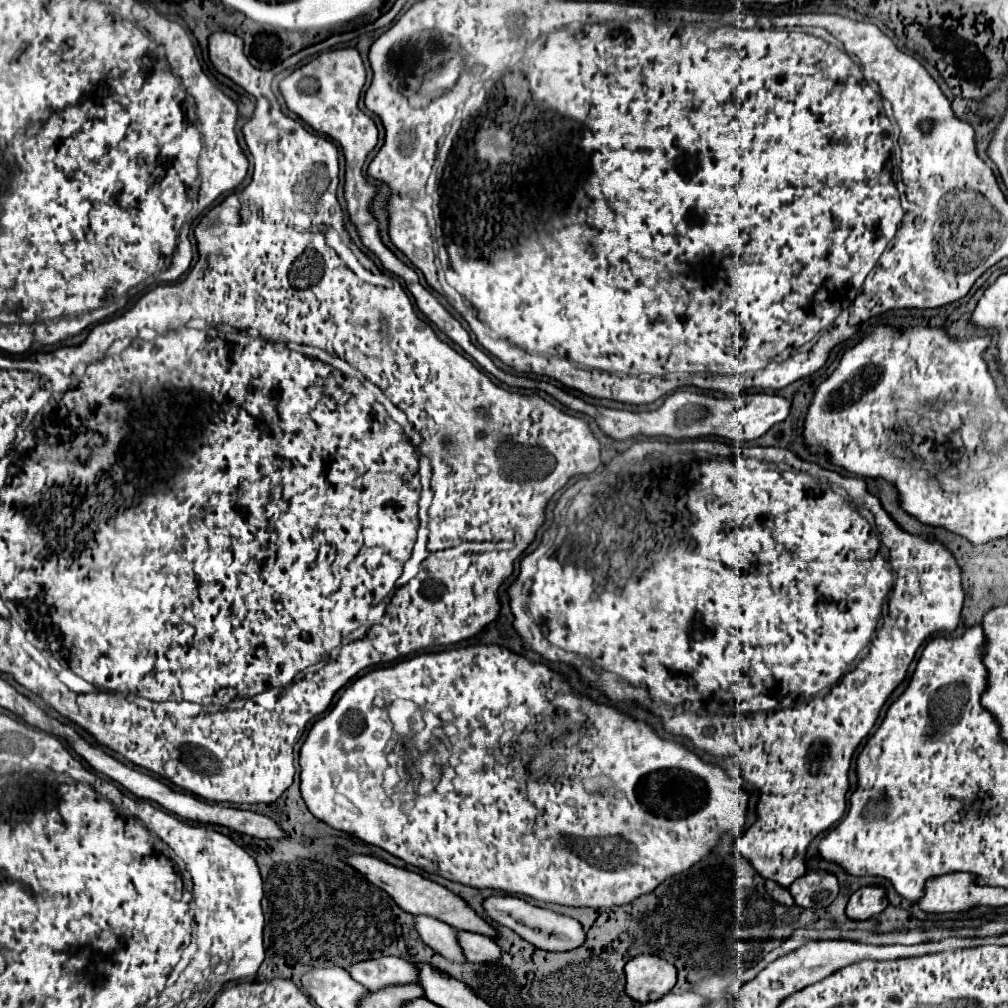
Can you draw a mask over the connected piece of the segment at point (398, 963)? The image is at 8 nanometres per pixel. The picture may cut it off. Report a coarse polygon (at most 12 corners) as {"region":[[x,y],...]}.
{"region":[[394,956],[352,964],[348,972],[372,992],[418,984],[416,966]]}

